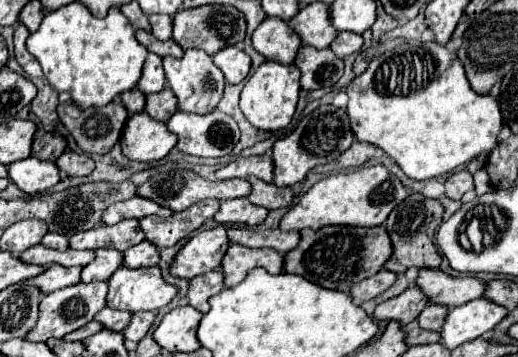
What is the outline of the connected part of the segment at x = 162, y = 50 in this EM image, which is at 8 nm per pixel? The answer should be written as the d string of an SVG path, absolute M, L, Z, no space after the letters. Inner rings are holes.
M138 30L138 32L136 32L136 38L138 38L138 42L144 44L150 52L154 52L154 54L158 54L158 56L162 56L162 58L170 54L170 46L174 44L172 40L166 40L166 42L156 40L150 32L144 32L144 30Z

